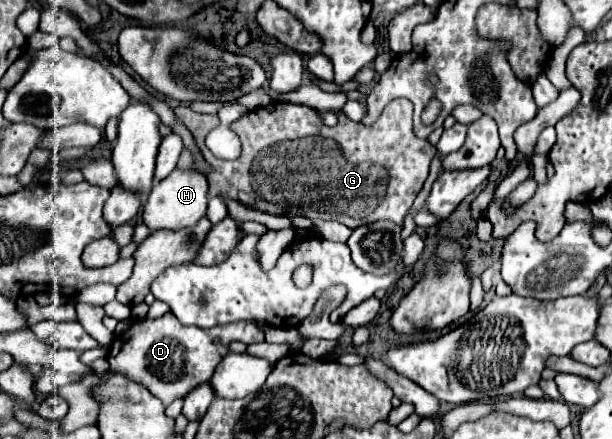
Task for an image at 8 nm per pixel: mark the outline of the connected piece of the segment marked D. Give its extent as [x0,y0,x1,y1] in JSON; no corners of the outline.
[107,311,265,407]

